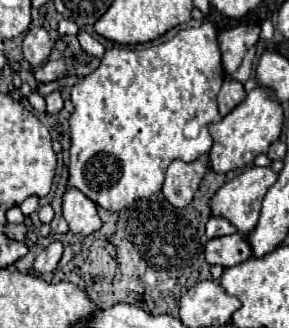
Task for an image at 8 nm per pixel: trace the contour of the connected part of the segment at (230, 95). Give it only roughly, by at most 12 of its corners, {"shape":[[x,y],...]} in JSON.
{"shape":[[226,79],[218,93],[220,115],[228,115],[246,97],[244,85]]}

